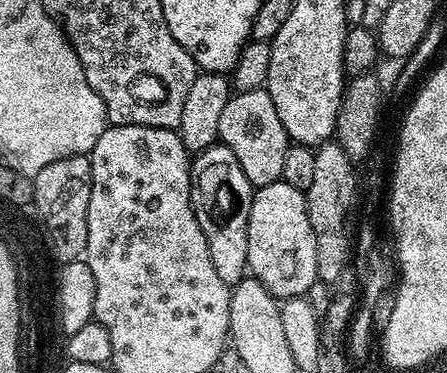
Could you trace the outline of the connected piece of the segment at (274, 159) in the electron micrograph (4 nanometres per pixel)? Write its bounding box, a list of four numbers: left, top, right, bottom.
[218,87,290,189]

